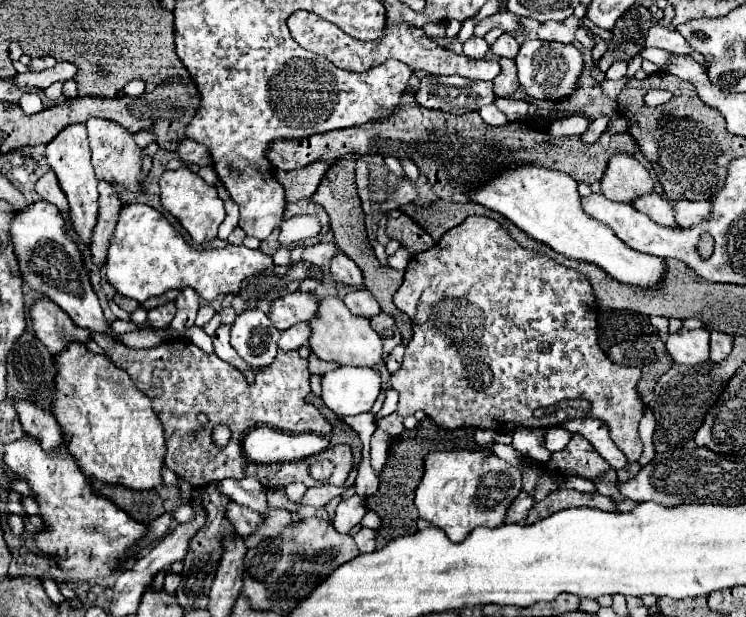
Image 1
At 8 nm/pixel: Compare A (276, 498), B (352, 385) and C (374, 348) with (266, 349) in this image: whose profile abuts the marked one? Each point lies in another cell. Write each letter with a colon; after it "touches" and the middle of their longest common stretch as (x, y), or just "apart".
A: apart
B: apart
C: apart

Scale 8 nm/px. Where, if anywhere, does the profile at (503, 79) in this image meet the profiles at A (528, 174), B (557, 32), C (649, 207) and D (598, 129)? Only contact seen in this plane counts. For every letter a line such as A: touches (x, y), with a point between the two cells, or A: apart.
A: apart
B: apart
C: apart
D: apart

